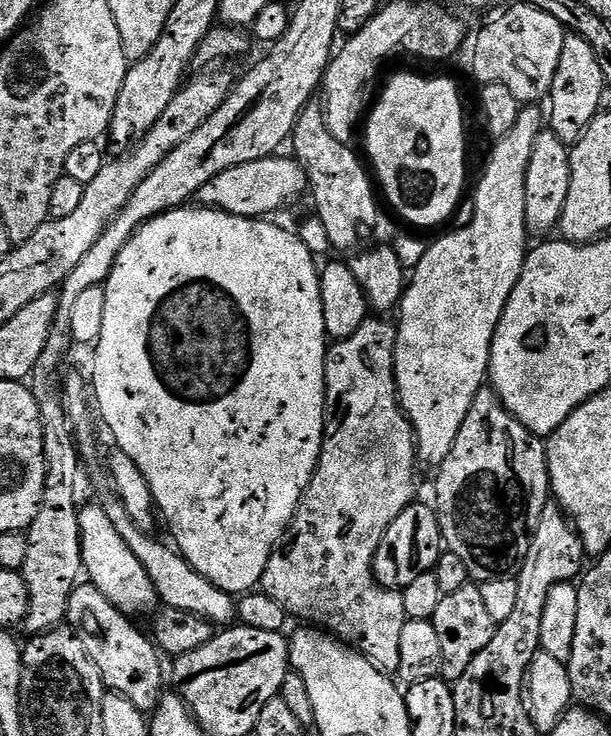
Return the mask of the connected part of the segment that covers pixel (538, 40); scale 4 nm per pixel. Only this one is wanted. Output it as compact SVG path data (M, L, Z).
M520 2L508 8L497 20L492 20L476 36L476 45L472 48L472 72L480 79L481 85L501 84L520 100L521 105L532 106L543 101L552 91L554 70L558 70L558 58L562 54L562 42L566 30L558 22L558 18L550 18L546 10L538 10L527 2Z

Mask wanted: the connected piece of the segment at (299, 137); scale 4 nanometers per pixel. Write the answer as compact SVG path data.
M310 102L300 111L290 137L290 148L296 151L293 152L294 159L304 167L308 175L310 197L316 203L314 214L322 226L326 226L332 248L348 253L359 249L359 244L371 234L376 224L376 196L372 193L374 180L369 169L364 169L359 158L351 152L353 149L330 134L324 109L319 103Z

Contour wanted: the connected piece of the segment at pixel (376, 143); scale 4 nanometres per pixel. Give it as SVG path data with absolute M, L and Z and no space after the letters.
M412 72L394 77L373 106L364 136L368 139L368 156L372 159L375 179L379 187L380 184L384 187L393 210L402 219L420 228L432 228L451 218L464 192L464 108L454 81L444 76L415 76Z

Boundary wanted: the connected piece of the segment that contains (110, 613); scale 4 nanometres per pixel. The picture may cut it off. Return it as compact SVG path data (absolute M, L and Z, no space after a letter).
M91 582L77 583L70 594L66 620L81 637L86 638L86 654L90 654L94 666L98 666L105 689L122 694L122 698L130 698L130 702L146 714L155 712L165 691L166 668L160 665L162 653L153 637L145 629L144 633L133 617L118 610L118 606L114 606L114 602L110 602L110 598Z

